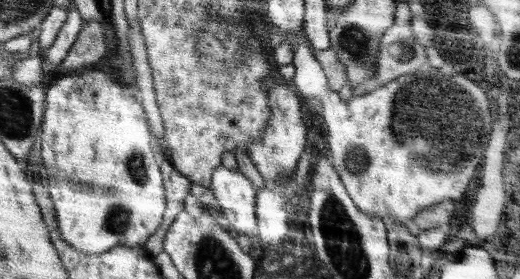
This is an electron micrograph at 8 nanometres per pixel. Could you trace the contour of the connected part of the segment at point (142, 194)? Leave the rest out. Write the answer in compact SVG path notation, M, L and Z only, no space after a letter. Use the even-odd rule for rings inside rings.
M103 65L63 74L45 90L47 105L38 142L49 178L48 193L55 210L59 239L87 255L104 253L117 246L143 247L163 221L166 197L163 176L152 150L153 135L142 104Z

